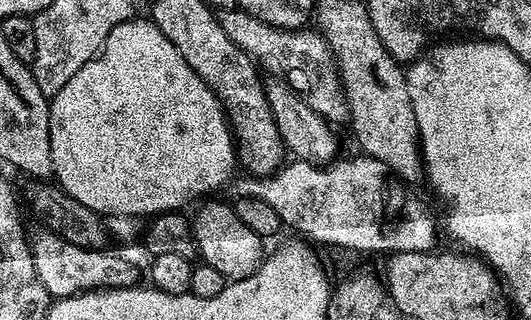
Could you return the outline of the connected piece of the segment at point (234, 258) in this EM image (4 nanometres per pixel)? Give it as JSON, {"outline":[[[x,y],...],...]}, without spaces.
{"outline":[[[216,199],[205,200],[199,206],[201,209],[190,217],[196,252],[203,264],[222,271],[222,275],[229,282],[241,281],[258,271],[266,256],[265,242],[254,231],[250,231],[250,227],[246,227],[242,219],[238,219],[235,208],[227,200],[212,200]]]}

